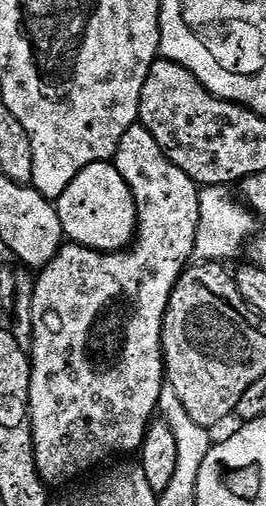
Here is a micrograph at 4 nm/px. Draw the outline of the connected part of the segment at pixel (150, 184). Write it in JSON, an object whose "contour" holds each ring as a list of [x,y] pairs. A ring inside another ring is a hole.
{"contour":[[[136,123],[131,129],[124,131],[124,139],[120,139],[118,154],[113,157],[112,163],[118,168],[124,183],[130,189],[134,206],[138,212],[136,240],[129,247],[117,253],[98,253],[83,245],[63,244],[62,250],[41,269],[35,280],[35,295],[32,299],[32,335],[34,338],[28,354],[30,358],[30,434],[34,440],[34,458],[38,474],[50,487],[66,485],[69,481],[84,476],[89,469],[104,464],[105,461],[111,460],[110,462],[113,462],[115,459],[125,458],[122,457],[125,453],[137,454],[141,450],[146,430],[149,429],[152,418],[159,412],[158,399],[164,384],[164,358],[162,356],[164,315],[172,291],[194,255],[196,231],[200,223],[199,185],[191,177],[184,175],[184,171],[180,171],[180,167],[176,167],[176,163],[168,160],[164,151],[160,151],[156,139],[152,139],[150,132],[140,123]]]}

